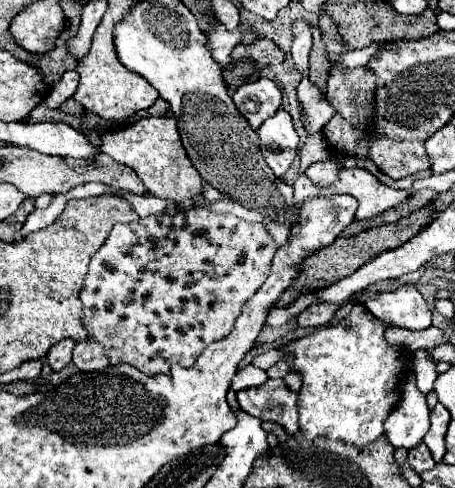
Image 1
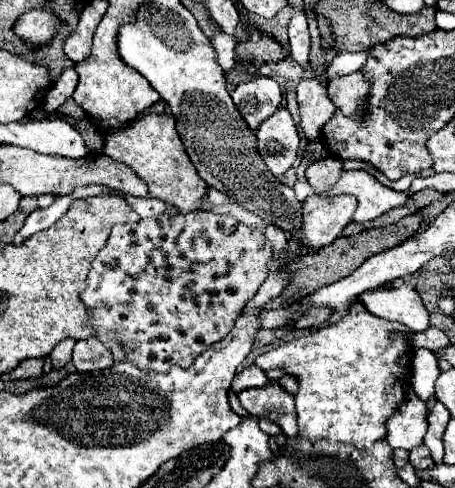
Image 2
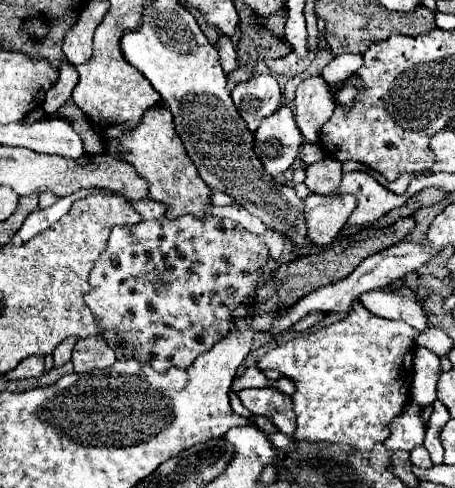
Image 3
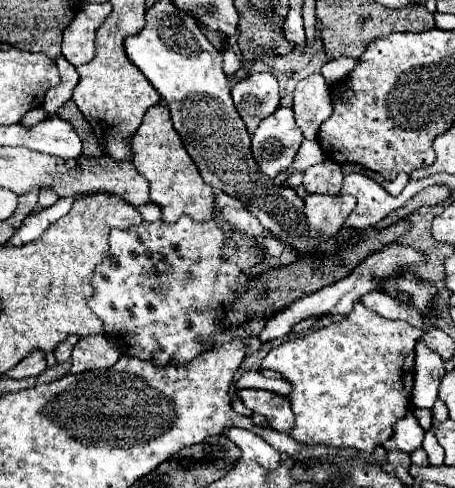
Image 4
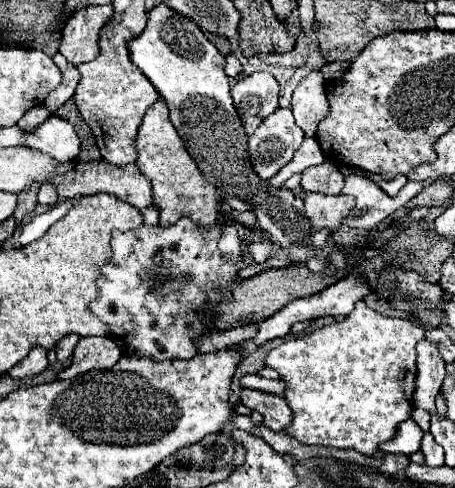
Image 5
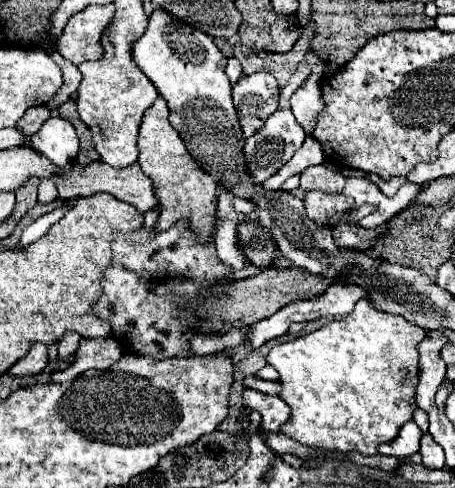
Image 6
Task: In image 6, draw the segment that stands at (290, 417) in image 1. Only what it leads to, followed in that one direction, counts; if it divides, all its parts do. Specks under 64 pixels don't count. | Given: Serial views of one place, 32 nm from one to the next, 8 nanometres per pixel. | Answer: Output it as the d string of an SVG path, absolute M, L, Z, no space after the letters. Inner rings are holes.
M244 390L244 404L260 412L262 432L278 432L280 426L290 418L290 408L280 396L268 396L256 390Z

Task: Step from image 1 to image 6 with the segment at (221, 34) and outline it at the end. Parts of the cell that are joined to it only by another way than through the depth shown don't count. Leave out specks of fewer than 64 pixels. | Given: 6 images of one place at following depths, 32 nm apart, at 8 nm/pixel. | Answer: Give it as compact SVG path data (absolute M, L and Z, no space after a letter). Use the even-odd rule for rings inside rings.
M230 58L230 60L228 60L228 66L226 66L226 76L230 78L230 82L232 82L232 84L236 84L236 82L240 80L240 76L242 76L242 66L240 66L238 58Z

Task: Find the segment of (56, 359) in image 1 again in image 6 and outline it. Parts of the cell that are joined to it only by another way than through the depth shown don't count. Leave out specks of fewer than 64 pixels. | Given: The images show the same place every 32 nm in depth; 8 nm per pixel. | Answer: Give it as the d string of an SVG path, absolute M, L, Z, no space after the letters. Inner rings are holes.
M66 332L66 334L62 336L62 340L58 342L58 356L64 360L64 358L68 358L70 354L74 354L80 340L82 340L80 334L76 334L76 332Z

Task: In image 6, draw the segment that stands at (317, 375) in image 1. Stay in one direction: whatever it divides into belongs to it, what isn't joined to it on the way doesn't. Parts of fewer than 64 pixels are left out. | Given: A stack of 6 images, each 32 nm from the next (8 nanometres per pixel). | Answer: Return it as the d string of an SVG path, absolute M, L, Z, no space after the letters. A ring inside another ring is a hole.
M366 298L356 302L354 310L344 320L334 320L312 334L274 346L266 360L272 364L280 378L280 398L290 406L290 418L280 428L282 434L294 438L298 444L316 448L318 454L308 456L308 468L320 466L332 452L348 454L376 454L378 446L392 442L400 428L412 420L416 406L416 386L418 386L418 344L426 330L408 324L402 316L392 316L376 310Z

